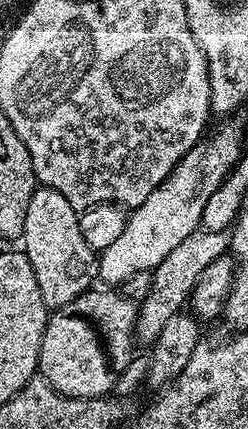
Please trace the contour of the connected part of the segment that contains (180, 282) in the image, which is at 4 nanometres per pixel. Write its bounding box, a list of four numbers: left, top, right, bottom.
[132,227,230,346]

